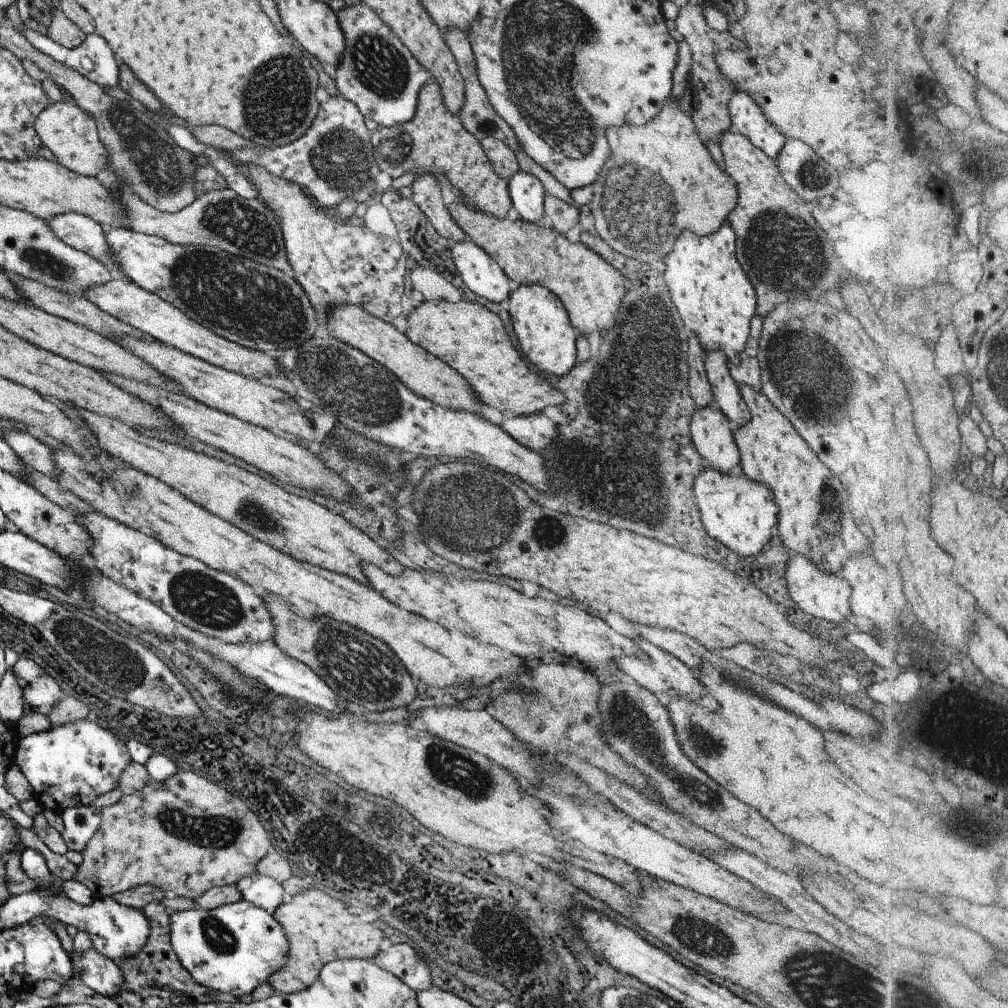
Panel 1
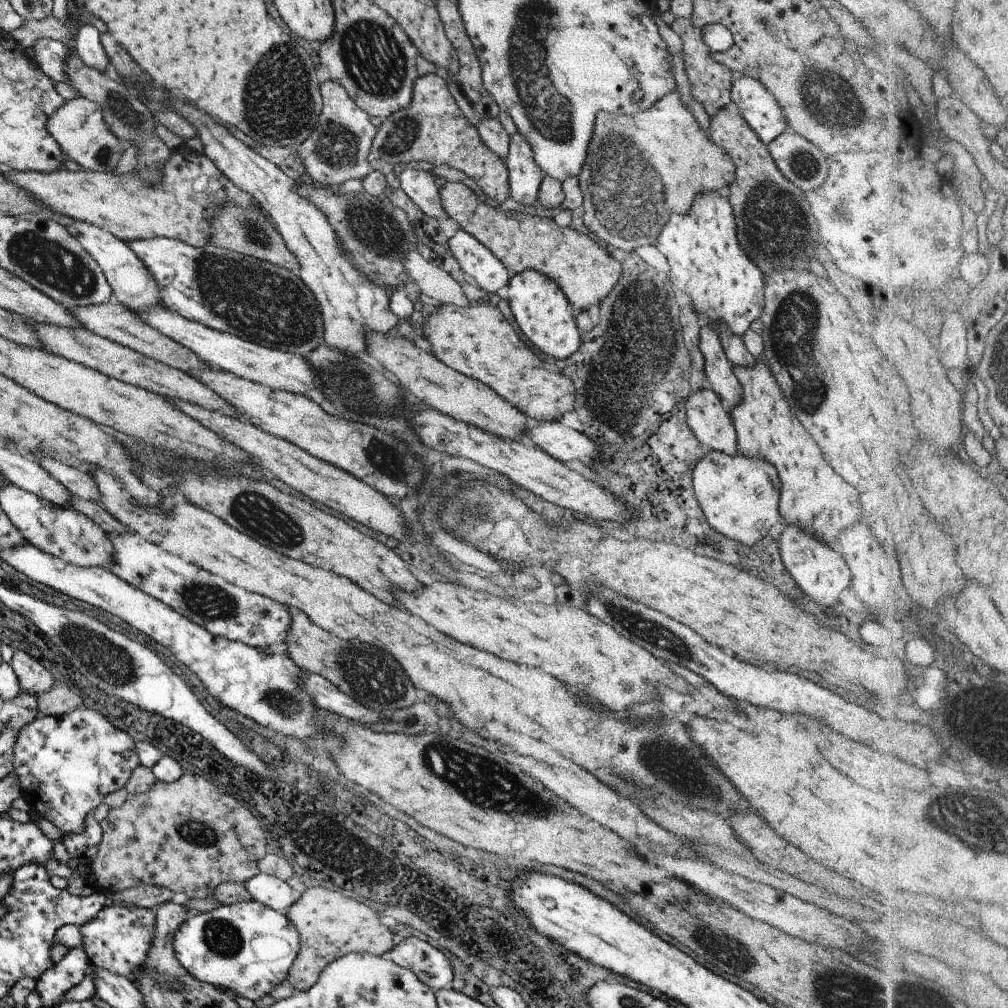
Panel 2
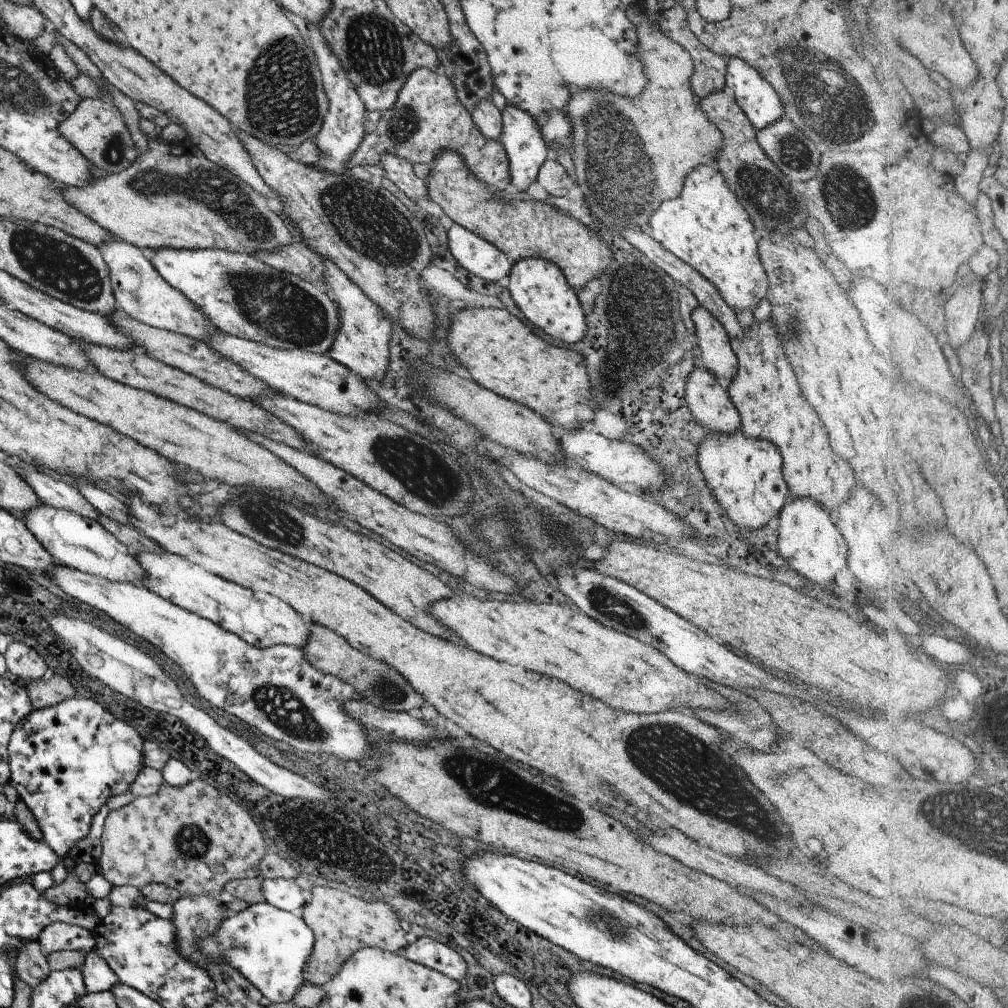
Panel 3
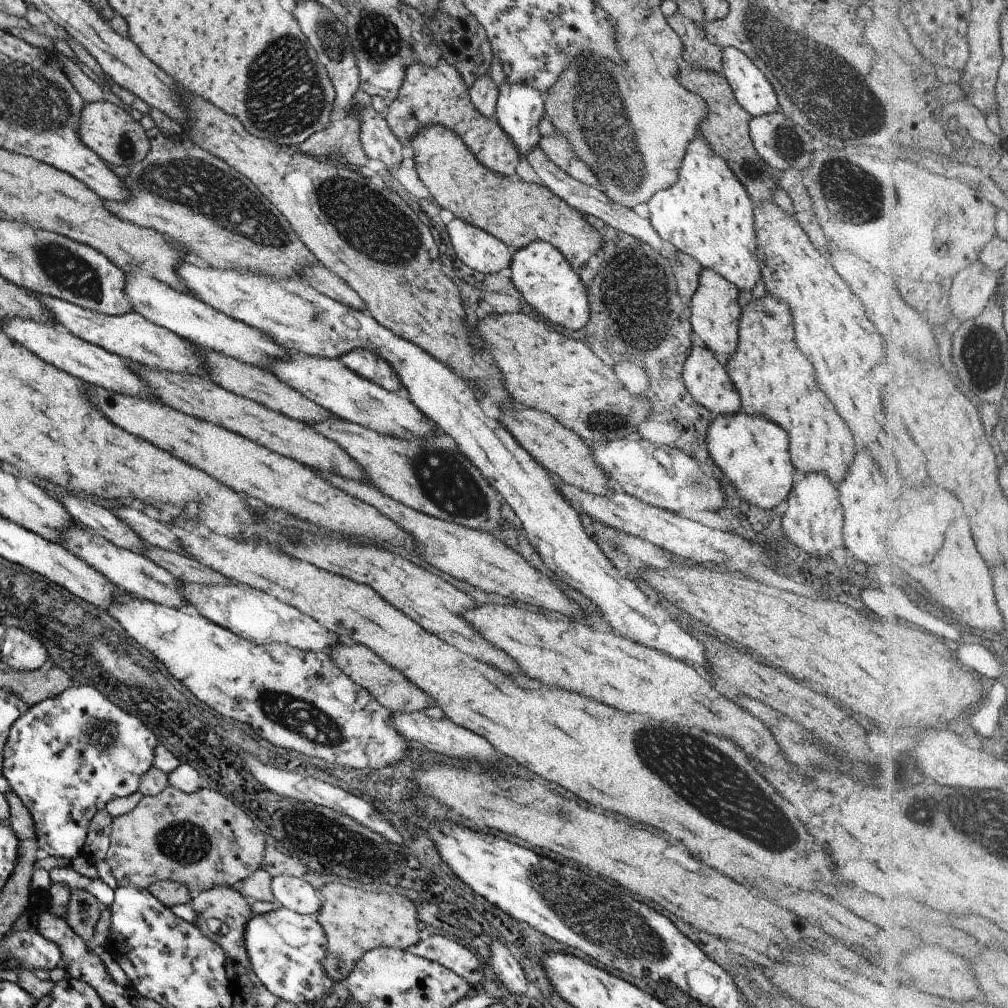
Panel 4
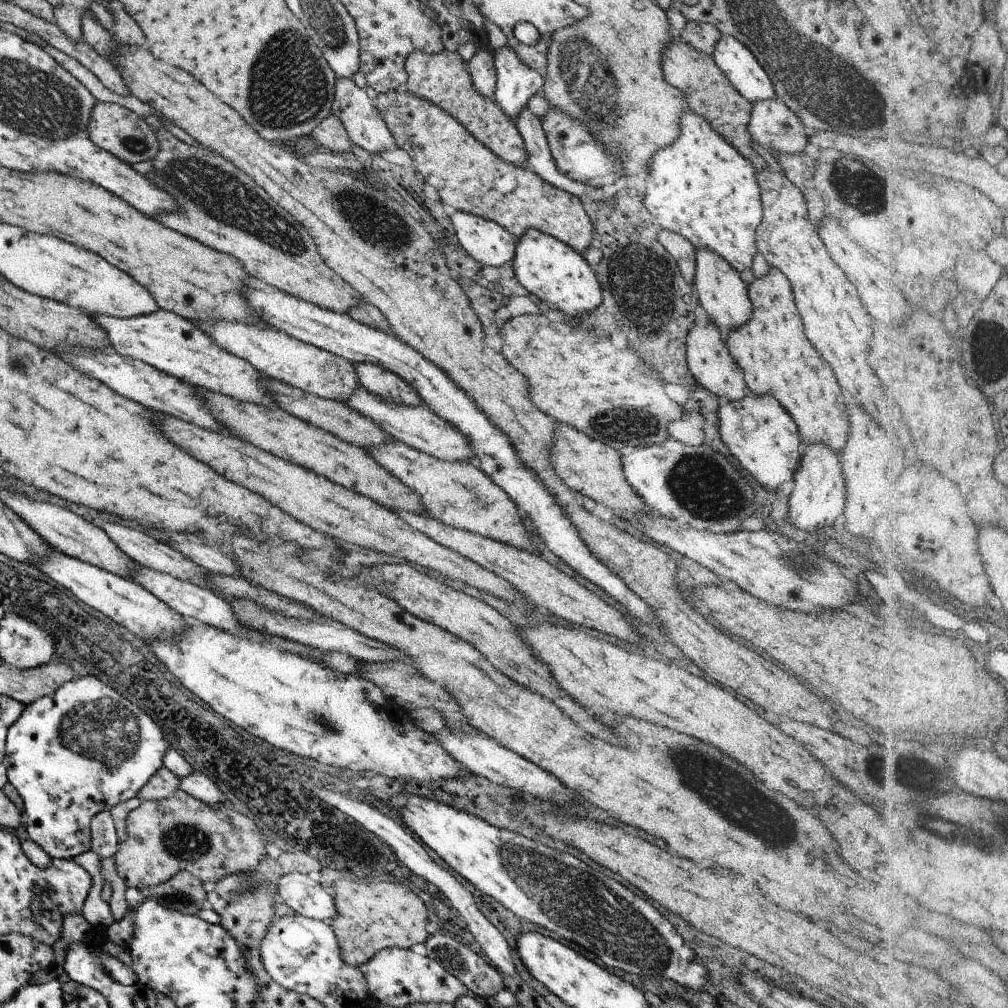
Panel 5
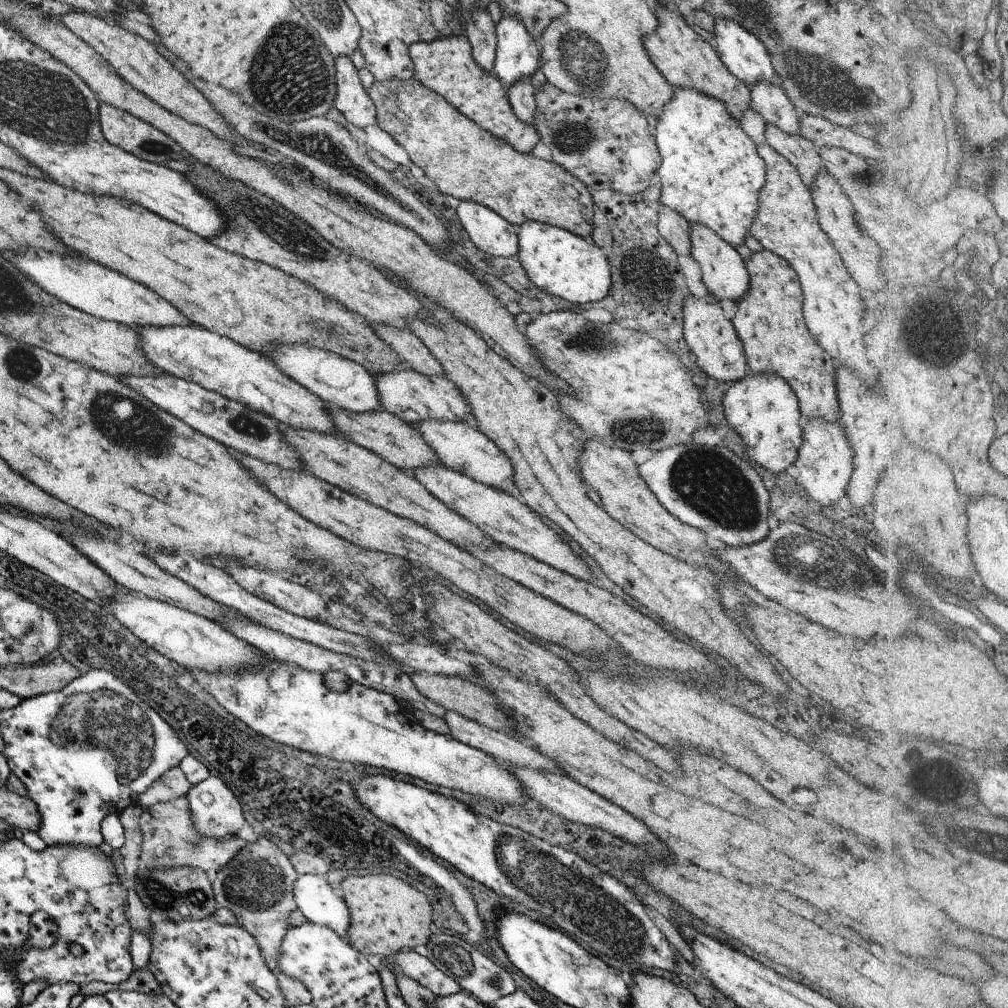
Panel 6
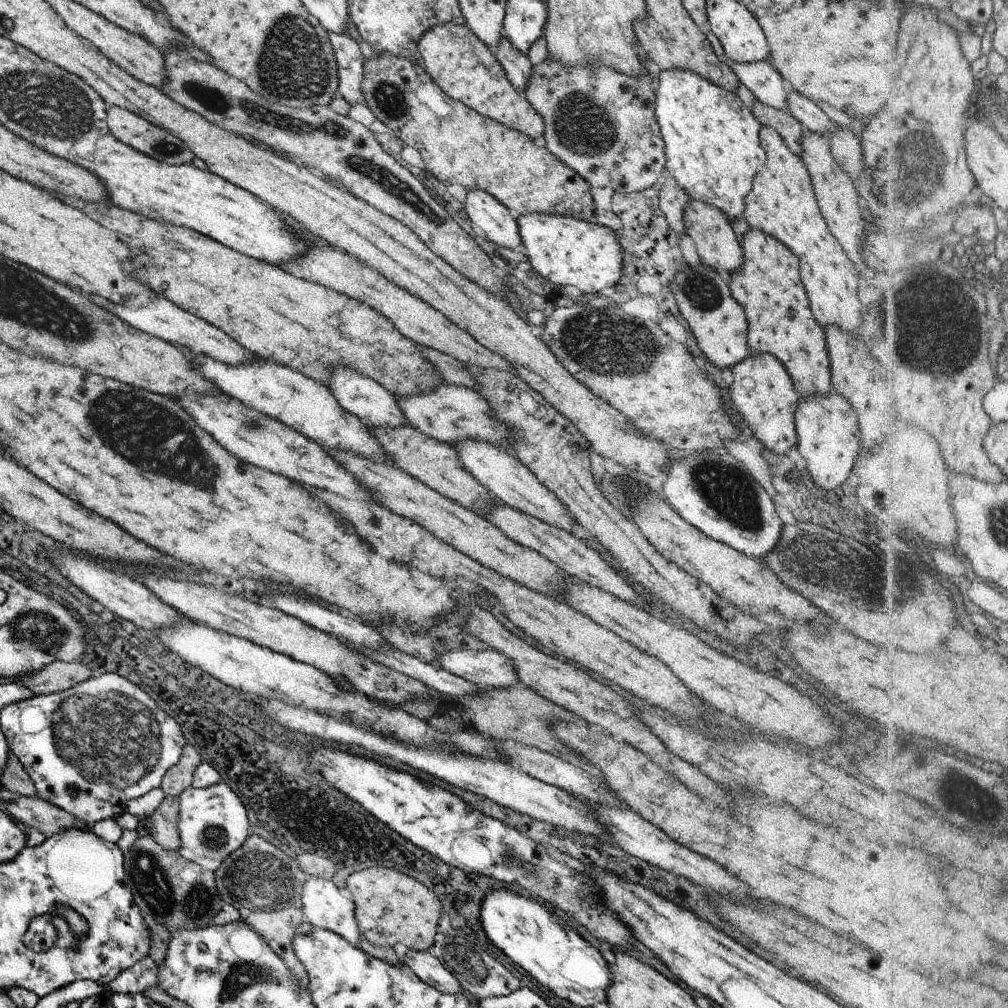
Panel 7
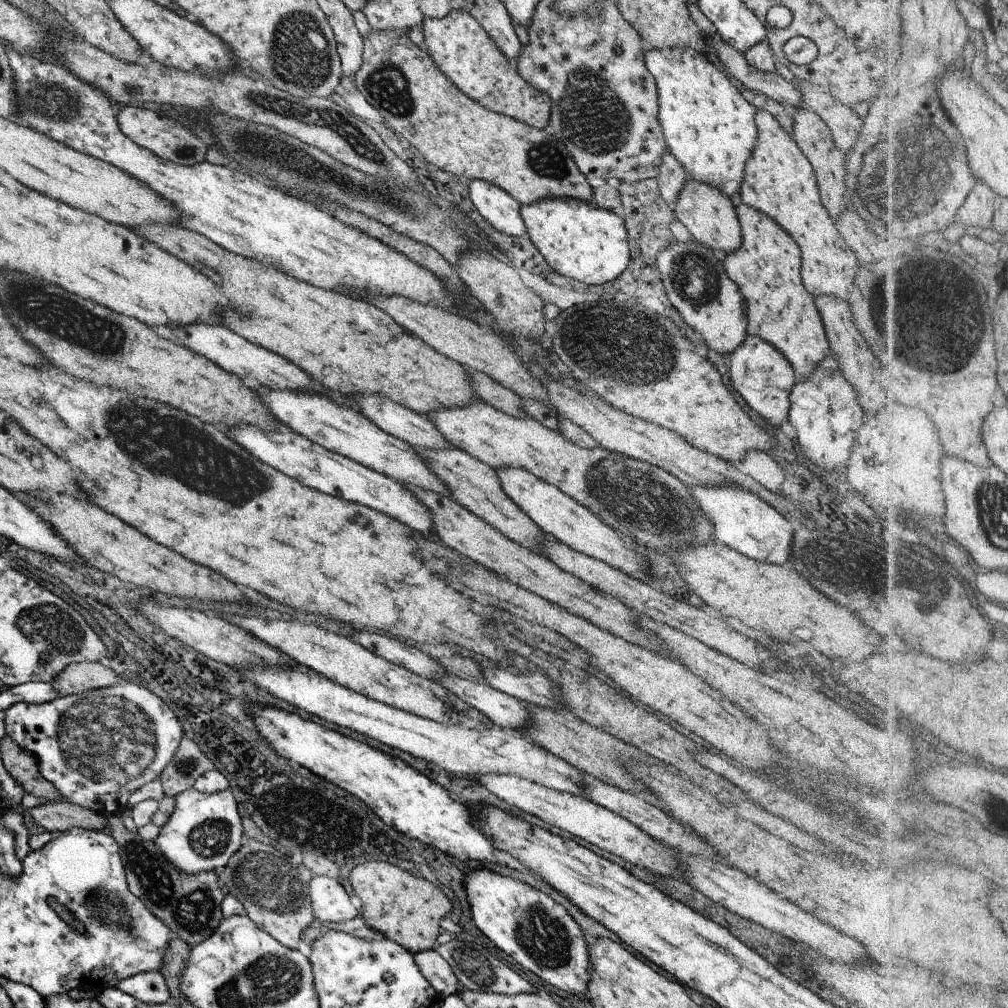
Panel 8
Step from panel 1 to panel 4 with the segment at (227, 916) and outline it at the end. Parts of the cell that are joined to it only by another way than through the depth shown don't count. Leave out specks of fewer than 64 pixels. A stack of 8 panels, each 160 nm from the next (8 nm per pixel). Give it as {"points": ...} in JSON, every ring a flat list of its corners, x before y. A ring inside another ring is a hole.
{"points":[[281,907,260,915,252,914,245,923,244,947,254,975,274,997,303,1005,318,1001,331,992,335,981,324,971,326,934,316,915,300,915]]}

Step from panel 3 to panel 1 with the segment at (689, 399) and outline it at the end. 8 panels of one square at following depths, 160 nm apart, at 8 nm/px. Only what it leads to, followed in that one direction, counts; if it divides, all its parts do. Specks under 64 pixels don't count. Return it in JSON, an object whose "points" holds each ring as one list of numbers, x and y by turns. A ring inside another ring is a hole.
{"points":[[715,405,695,407,690,416,690,440,705,466,720,473,738,471,741,458,733,427]]}

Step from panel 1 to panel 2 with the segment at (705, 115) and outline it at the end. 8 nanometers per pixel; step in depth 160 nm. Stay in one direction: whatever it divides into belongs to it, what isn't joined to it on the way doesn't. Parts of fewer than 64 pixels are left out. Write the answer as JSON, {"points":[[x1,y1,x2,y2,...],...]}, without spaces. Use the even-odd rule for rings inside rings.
{"points":[[685,17,674,18,668,26,681,38,681,54,683,54,684,70,690,82,692,97,701,103,709,118,721,107,731,106,731,71,724,64,719,64,711,58,710,48,703,44,701,27,696,27]]}

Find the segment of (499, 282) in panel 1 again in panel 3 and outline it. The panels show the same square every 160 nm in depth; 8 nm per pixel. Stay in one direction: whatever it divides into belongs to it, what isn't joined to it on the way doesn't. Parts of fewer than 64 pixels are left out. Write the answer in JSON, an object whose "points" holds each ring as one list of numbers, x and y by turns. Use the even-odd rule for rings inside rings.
{"points":[[451,224,447,230,447,240,453,258,467,272,484,281,497,282,510,273,512,264,500,250,461,225]]}

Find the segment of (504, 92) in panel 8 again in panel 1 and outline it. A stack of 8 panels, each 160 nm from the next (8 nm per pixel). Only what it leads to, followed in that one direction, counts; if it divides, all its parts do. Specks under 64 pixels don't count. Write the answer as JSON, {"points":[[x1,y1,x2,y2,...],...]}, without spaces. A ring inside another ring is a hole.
{"points":[[436,82,423,84,419,89,413,118,390,127,378,127,370,133,372,155,384,180,397,178,413,168,436,166,444,170,450,184,464,195,467,206,503,218,512,204,508,195,508,181,494,173,480,141,462,125,460,115,450,113]]}

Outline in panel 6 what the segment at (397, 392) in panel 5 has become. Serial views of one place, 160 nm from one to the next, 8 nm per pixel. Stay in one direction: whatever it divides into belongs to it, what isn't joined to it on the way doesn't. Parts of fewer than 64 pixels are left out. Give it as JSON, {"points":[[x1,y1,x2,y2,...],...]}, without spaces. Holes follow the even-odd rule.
{"points":[[405,366,404,370,396,370,385,375,373,375,373,378,382,409,406,424,413,425,428,419,460,422,463,421,464,416,470,414,470,407,465,398,462,398,461,392,453,382,443,376,421,375]]}

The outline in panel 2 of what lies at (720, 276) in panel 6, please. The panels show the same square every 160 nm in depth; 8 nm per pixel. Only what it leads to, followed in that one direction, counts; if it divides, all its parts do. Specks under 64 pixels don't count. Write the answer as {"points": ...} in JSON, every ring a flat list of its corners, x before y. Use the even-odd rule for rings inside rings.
{"points":[[700,326,699,350,703,355,702,371,707,376,711,390,730,406,736,405,741,400,742,388,733,374,731,364,726,357,718,334,709,326]]}

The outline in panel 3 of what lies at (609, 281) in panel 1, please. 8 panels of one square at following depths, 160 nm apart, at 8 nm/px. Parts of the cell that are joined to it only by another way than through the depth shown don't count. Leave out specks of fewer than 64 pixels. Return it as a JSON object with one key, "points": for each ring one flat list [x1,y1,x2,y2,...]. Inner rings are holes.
{"points":[[439,149,432,156,432,164,424,178,427,198,441,207,452,220,500,250,511,264,527,257,550,260,561,269,565,280,576,291,589,278,609,264,611,252,605,242,581,225,577,219,559,209,534,199,507,201,483,184,469,169,453,149]]}

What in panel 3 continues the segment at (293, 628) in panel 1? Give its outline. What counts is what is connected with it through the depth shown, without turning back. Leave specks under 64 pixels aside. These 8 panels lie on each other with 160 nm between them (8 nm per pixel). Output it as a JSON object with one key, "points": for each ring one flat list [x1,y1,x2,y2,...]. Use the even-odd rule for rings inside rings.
{"points":[[309,624,309,626,308,641,301,650,304,652,307,662,315,669,340,678,352,686,363,700,381,707,383,710,407,712,412,708,421,708,423,698,419,694,415,694,415,690,396,670,384,662,379,662,355,650,342,636,335,634,327,627,315,624]]}

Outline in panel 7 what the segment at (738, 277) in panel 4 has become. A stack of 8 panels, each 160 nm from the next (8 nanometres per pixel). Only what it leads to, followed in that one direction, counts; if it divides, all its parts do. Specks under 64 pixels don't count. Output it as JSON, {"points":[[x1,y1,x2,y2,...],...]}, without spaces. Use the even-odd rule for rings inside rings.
{"points":[[689,70,654,71,654,83,653,110,664,144,664,168,683,194,691,200,715,206,730,224,743,214,745,196,751,190,755,174,765,164,765,154,758,138,760,123,734,92,727,92]]}

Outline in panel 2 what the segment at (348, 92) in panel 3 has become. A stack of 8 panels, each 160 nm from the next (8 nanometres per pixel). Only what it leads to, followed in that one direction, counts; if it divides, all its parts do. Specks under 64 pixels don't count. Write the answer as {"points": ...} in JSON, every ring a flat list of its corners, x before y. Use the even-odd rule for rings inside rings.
{"points":[[323,81,319,90,322,109,318,123,296,149,304,164,304,178,312,184,335,189,345,180,362,180,371,172,366,158,376,127,369,122,369,115,349,98,347,91,337,81]]}

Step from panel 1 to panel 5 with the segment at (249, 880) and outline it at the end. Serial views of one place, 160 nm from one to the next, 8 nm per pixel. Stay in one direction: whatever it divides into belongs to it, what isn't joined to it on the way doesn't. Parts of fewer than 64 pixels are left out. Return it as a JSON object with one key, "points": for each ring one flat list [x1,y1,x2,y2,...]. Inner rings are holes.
{"points":[[284,873,278,878,277,896,292,908,297,915,327,923,336,915,334,900,323,891,323,887,306,873]]}

